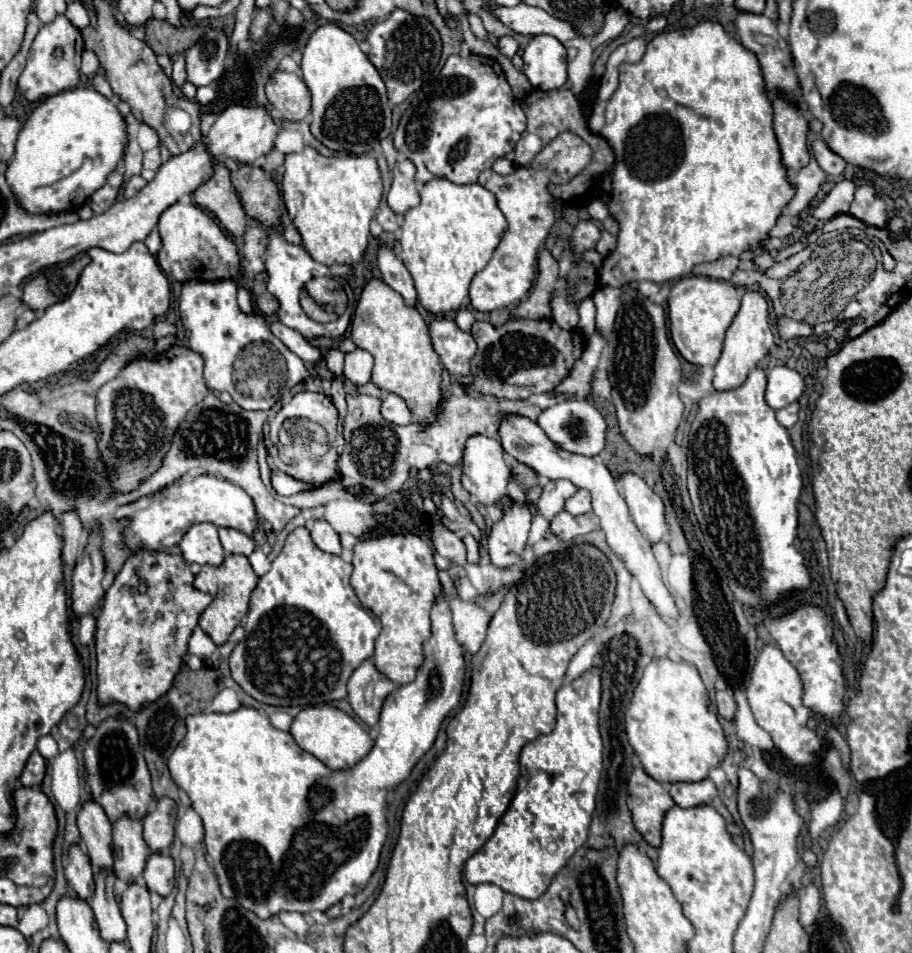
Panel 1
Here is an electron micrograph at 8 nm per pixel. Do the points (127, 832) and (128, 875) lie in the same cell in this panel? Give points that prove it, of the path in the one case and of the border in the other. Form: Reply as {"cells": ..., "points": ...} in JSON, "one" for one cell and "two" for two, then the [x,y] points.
{"cells":"one","points":[[127,854]]}

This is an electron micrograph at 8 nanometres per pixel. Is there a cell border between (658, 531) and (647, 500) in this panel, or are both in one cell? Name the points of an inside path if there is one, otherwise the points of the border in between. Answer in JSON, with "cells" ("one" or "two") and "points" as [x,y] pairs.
{"cells":"one","points":[[653,515]]}

